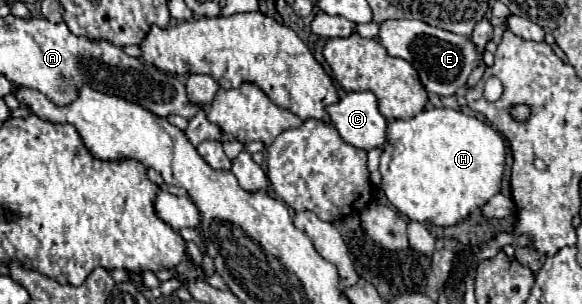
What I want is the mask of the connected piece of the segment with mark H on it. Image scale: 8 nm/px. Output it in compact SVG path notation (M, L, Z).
M426 108L420 114L416 114L410 120L392 120L388 126L388 144L382 152L380 158L380 174L382 174L382 190L386 194L386 198L390 200L390 204L394 208L398 208L402 214L406 214L410 220L416 222L430 222L434 226L454 226L462 220L466 220L474 210L480 210L494 194L500 192L500 184L502 184L502 174L504 174L504 164L506 164L506 148L502 146L502 138L498 136L498 132L488 126L486 122L480 122L474 116L466 116L460 110L450 110L450 108Z

